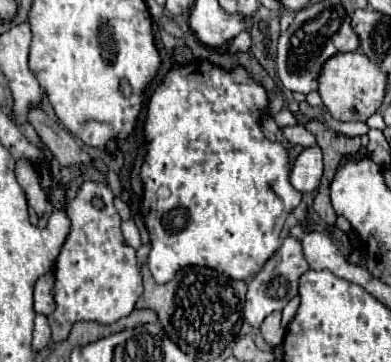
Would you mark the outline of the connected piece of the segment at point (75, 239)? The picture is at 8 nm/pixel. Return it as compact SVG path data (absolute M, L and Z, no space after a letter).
M86 180L78 196L66 204L72 230L54 268L56 310L48 316L54 342L66 340L74 322L92 320L98 324L112 324L126 318L142 294L142 276L136 266L136 250L124 242L120 216L112 200L114 196L108 186Z

